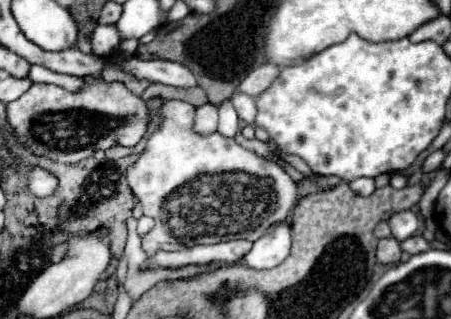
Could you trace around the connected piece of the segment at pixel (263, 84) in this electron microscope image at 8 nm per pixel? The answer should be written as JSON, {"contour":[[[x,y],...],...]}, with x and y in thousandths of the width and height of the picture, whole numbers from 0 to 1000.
{"contour":[[[588,197],[574,216],[561,216],[530,266],[534,292],[548,292],[557,304],[574,304],[579,292],[588,292],[596,279],[596,266],[619,241],[623,216],[614,204]]]}

